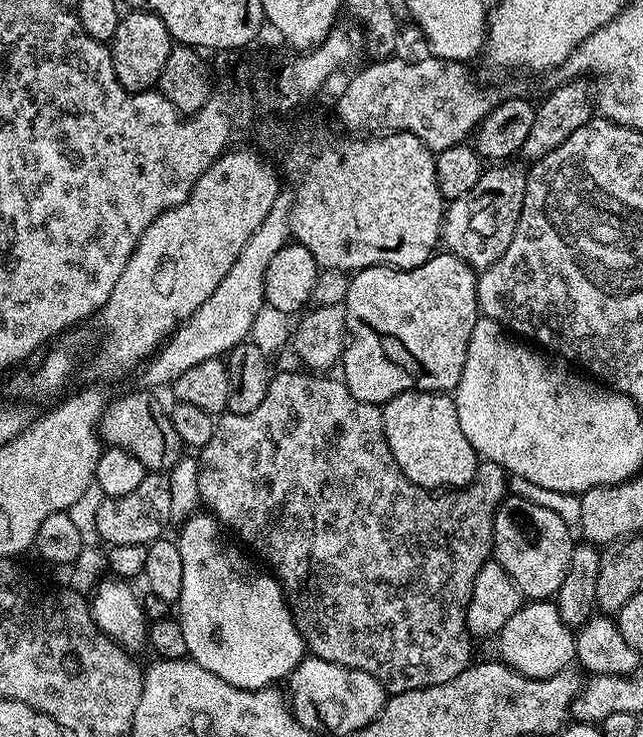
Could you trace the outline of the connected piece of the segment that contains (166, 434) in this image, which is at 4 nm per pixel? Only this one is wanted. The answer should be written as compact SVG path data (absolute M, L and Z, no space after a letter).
M143 391L120 396L105 407L98 429L100 438L107 447L121 448L134 454L148 472L167 473L168 468L179 462L182 445L172 423L166 422L165 413L163 416L159 406L152 401L153 393Z

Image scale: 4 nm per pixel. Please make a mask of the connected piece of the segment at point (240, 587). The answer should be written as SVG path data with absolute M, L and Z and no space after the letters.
M203 515L190 517L181 526L178 535L182 554L182 594L178 601L178 619L182 635L186 637L188 656L195 664L202 666L202 670L210 670L210 674L218 674L222 682L230 682L230 686L238 686L242 690L253 692L259 688L279 685L287 681L306 655L304 639L284 599L284 587L267 571L259 572L251 568L242 557L231 556L228 544L224 541L222 525L215 516Z

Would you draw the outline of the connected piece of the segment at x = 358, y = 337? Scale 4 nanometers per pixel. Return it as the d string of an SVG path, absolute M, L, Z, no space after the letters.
M447 250L437 251L422 266L417 268L361 268L349 279L348 293L344 299L344 313L346 314L346 332L350 339L347 341L342 357L342 379L344 385L358 398L367 404L383 406L390 398L403 392L442 392L451 393L458 386L462 378L462 370L466 366L466 350L470 346L470 334L474 334L474 326L481 315L480 303L476 301L477 269L471 268L465 260L458 258L453 252Z

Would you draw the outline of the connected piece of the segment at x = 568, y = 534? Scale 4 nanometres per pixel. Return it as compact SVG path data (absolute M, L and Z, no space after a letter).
M507 495L498 506L494 518L494 538L492 539L492 556L506 570L506 574L518 586L521 597L529 601L548 600L555 597L562 586L562 578L566 578L566 570L570 566L570 558L574 547L573 529L554 510L546 510L546 506L538 506L538 502L530 502L521 496Z

